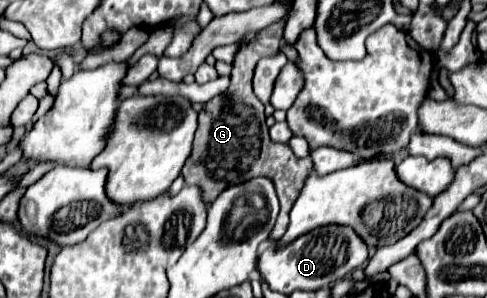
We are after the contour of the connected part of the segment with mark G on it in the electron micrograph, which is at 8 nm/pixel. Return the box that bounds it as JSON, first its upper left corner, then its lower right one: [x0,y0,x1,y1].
[182,17,312,241]

